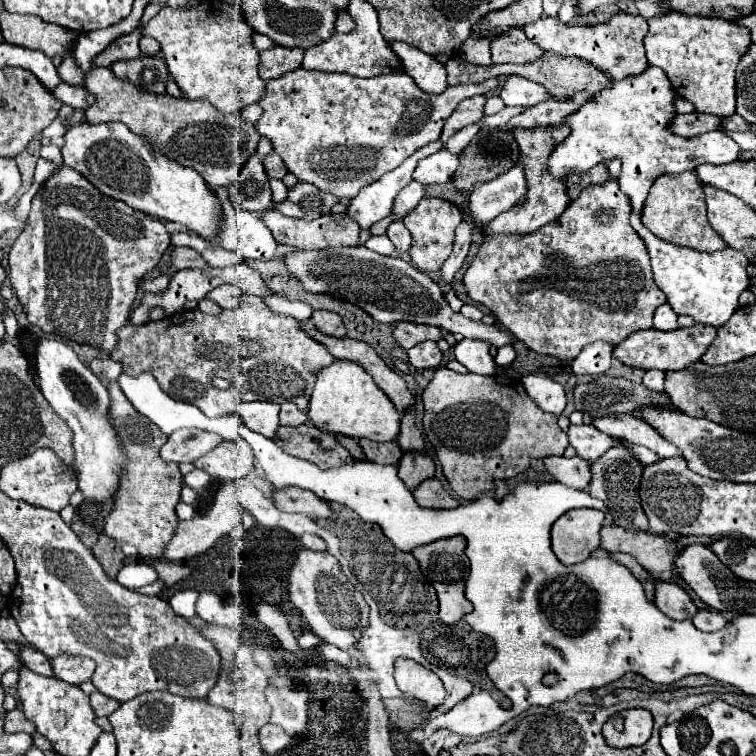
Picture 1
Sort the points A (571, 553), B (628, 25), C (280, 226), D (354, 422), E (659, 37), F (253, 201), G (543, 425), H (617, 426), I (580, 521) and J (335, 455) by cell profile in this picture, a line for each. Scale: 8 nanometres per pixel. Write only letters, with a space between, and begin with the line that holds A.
A I
B
C
D
E
F
G
H
J

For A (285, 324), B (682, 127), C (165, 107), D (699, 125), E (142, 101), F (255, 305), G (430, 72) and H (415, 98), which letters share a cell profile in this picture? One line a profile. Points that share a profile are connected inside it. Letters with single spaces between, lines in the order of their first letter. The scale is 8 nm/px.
A F
B D
C E
G
H

